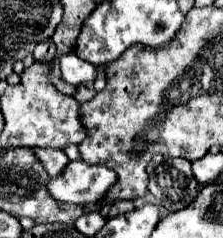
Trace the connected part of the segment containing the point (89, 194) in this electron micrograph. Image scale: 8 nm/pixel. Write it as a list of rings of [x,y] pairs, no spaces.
[[[82,160],[70,162],[58,178],[50,178],[46,188],[50,188],[50,196],[60,202],[70,204],[90,204],[104,198],[108,186],[116,182],[116,174],[106,166],[90,166]]]

